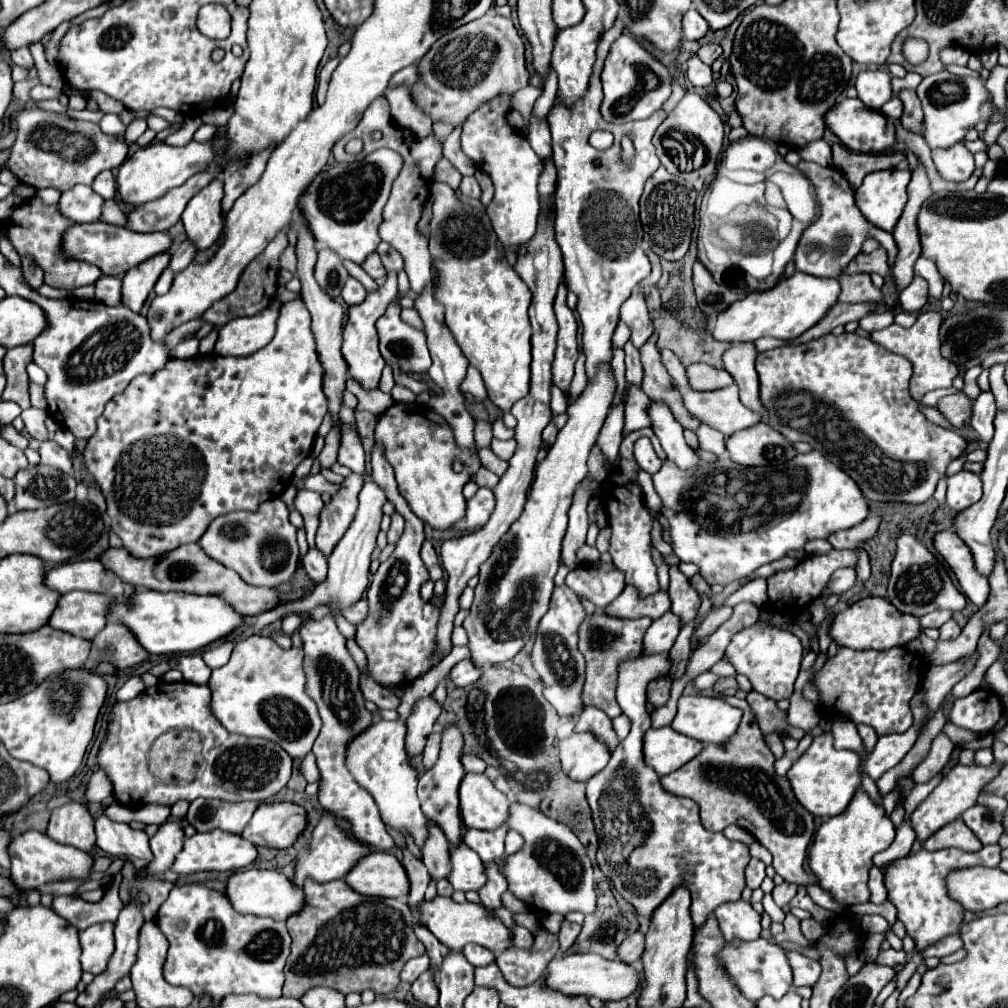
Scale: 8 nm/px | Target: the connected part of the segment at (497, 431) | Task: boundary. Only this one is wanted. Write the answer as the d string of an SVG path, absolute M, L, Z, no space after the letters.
M498 415L497 419L492 423L493 436L499 440L508 440L514 438L515 430L507 428L503 423L502 415Z

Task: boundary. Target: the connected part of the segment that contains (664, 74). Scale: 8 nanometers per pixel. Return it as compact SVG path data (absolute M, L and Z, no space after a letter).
M621 33L619 39L613 41L609 55L605 59L605 67L601 73L601 83L603 83L603 103L601 103L601 115L607 123L627 123L627 121L639 121L647 119L651 113L659 111L663 103L671 95L671 75L663 63L659 63L643 45L637 37L631 33Z

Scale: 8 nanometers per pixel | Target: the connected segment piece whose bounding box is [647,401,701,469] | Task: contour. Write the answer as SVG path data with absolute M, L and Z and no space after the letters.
M651 401L649 405L649 419L651 419L651 429L659 437L667 459L675 461L679 469L691 469L693 465L699 465L699 457L695 455L693 449L683 439L683 427L679 421L673 417L669 407L659 401Z

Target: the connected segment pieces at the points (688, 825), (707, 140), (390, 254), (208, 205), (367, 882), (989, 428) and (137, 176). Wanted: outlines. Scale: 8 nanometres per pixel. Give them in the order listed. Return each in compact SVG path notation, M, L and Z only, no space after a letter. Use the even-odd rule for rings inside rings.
M667 653L623 661L619 665L617 703L631 719L631 733L617 745L607 767L587 781L587 801L599 837L597 865L613 889L633 905L639 917L651 919L653 911L683 885L691 891L691 917L697 929L717 905L741 899L745 887L743 871L751 855L747 845L731 841L723 833L705 831L697 805L691 799L663 793L659 777L643 765L643 733L651 727L645 687L649 681L667 675L669 669L671 659ZM637 805L641 813L637 813ZM621 837L629 837L623 849Z
M685 93L685 97L677 103L677 107L659 125L653 137L653 143L657 145L657 149L661 147L661 137L665 137L669 131L681 131L697 137L707 149L707 159L701 173L705 173L707 169L709 175L703 175L703 177L715 175L717 161L723 151L723 135L725 135L723 119L717 111L713 111L705 103L705 99L699 93Z
M379 243L377 253L381 255L381 261L387 269L387 273L399 273L403 269L403 257L399 251L395 251L391 245L387 243Z
M213 179L207 187L203 187L185 207L183 225L187 237L195 241L199 251L209 249L223 231L223 181Z
M371 851L345 877L351 889L361 895L397 897L409 895L409 877L401 861L387 851Z
M987 391L987 393L981 393L977 399L975 399L975 405L973 405L973 417L971 417L971 427L979 433L979 439L989 445L991 439L993 439L993 417L995 417L995 399L993 395Z
M153 141L151 145L141 147L135 153L131 153L125 159L125 163L119 167L119 173L115 179L119 199L131 207L161 199L169 189L183 185L191 175L195 175L197 171L203 171L211 161L213 161L211 141L207 141L207 143L191 141L185 147L171 147L167 143Z

